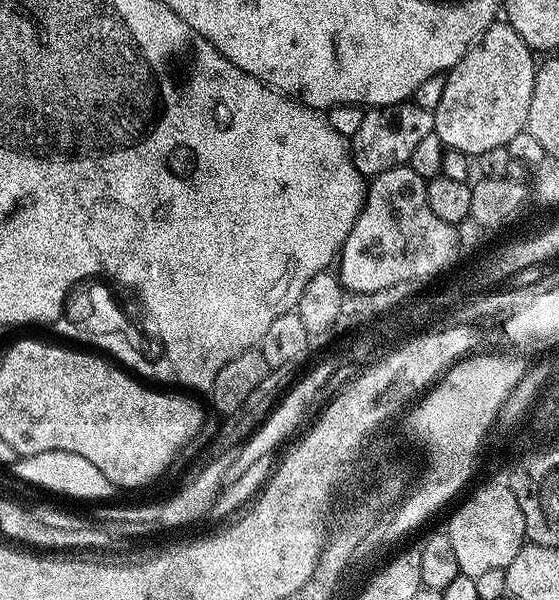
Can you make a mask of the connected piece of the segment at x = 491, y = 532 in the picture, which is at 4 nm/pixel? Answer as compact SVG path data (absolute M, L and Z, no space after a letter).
M505 482L485 484L453 512L447 531L462 576L478 576L487 570L506 568L526 544L523 510Z

